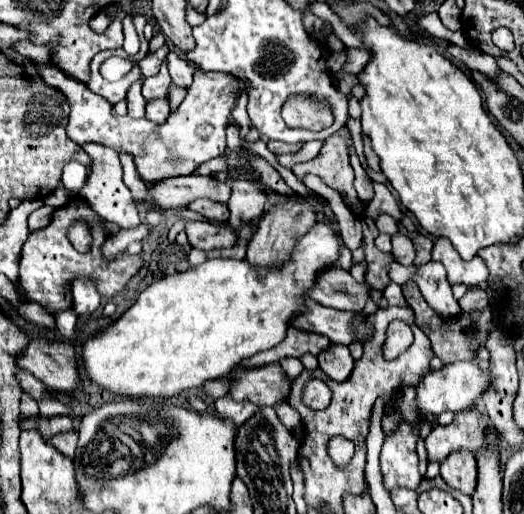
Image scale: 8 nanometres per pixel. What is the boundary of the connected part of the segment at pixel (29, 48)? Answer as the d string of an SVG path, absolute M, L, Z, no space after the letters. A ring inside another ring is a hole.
M31 42L19 44L17 50L19 50L23 56L31 58L33 62L37 62L37 64L43 64L43 60L49 60L49 56L51 56L51 52L47 52L45 48L41 48L41 44L31 44Z

